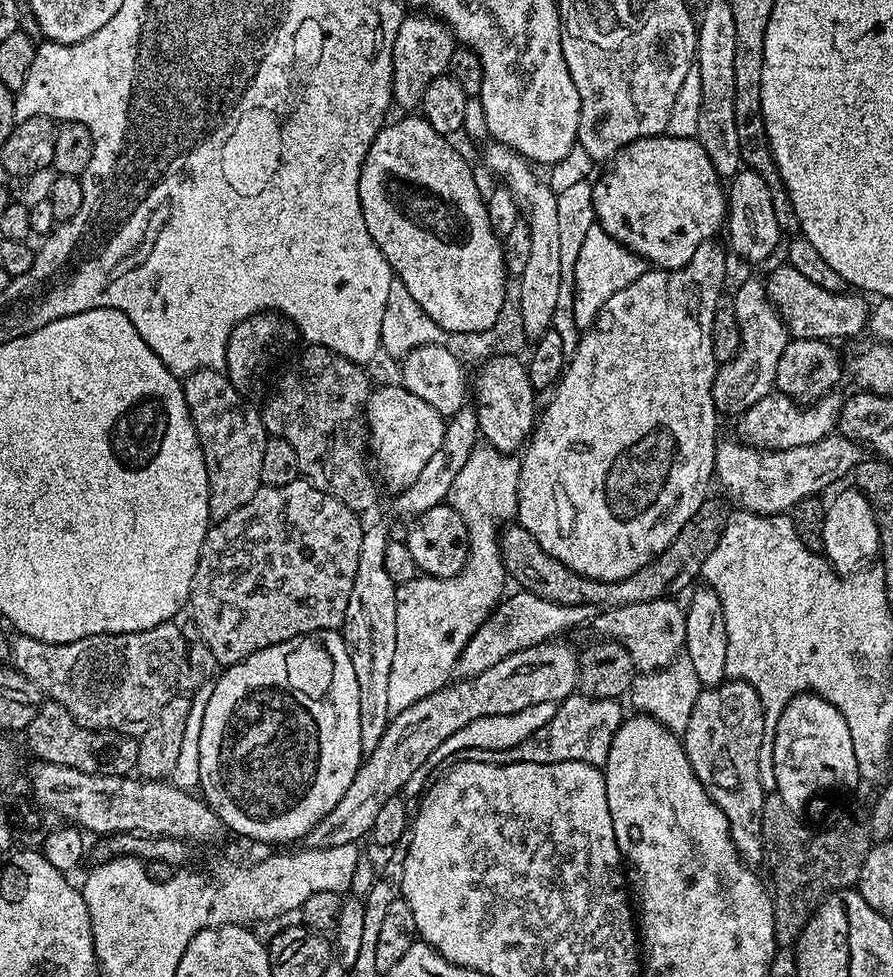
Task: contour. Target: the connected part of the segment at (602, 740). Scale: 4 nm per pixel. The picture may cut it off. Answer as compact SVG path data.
M573 694L568 699L562 700L553 711L550 721L539 734L513 748L507 748L501 752L491 753L491 761L498 764L517 764L520 762L534 762L535 764L553 764L554 762L582 762L583 764L595 764L603 766L608 763L610 746L614 742L614 734L618 734L621 724L626 719L626 712L620 709L619 699L600 698L593 700L592 697L583 694Z

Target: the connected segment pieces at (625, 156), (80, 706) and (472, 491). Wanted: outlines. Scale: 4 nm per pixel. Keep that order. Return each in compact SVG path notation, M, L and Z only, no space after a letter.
M665 134L635 140L615 157L612 166L593 190L596 219L599 227L627 244L633 252L640 253L645 261L652 263L653 260L656 263L653 265L664 270L685 268L694 258L698 246L709 243L715 237L712 235L725 227L728 214L726 188L699 139Z
M165 622L141 632L107 632L65 644L51 644L23 634L13 637L11 663L23 676L33 680L45 697L61 704L83 728L122 732L133 738L148 729L158 710L162 710L177 691L178 666L184 661L186 643L186 632L176 622Z
M491 446L483 447L470 452L450 489L452 508L468 528L468 561L464 569L457 576L420 574L417 580L397 587L396 649L394 666L390 666L389 713L406 710L453 679L460 652L505 595L500 579L505 579L506 573L498 537L502 526L517 515L521 461Z

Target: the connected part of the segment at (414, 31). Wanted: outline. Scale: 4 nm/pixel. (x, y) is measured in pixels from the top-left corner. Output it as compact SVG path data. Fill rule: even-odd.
M408 14L400 22L400 29L392 51L392 102L400 110L420 108L420 99L426 86L436 76L449 71L448 63L458 49L458 41L452 29L443 20L431 14Z

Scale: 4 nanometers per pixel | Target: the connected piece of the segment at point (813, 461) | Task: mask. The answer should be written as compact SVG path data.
M833 434L806 446L794 446L779 450L761 450L747 442L740 444L721 443L716 449L716 470L718 484L725 488L741 505L745 512L757 512L759 516L778 516L791 513L796 503L811 496L824 494L831 484L839 482L843 476L852 476L860 465L861 445L853 437L843 434Z

